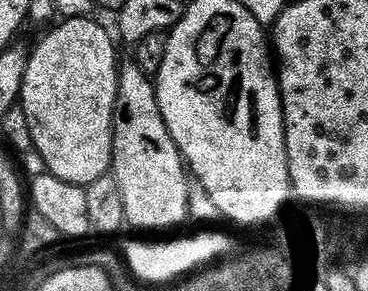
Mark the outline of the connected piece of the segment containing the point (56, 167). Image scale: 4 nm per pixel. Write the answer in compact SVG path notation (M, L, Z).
M85 16L83 18L65 18L63 20L57 21L57 26L53 28L52 31L49 32L48 35L45 36L44 39L41 40L40 43L37 44L33 50L30 50L28 54L28 63L26 64L26 72L22 76L22 88L20 89L20 96L18 99L19 109L24 111L25 118L29 124L30 136L32 137L32 145L36 148L38 152L42 154L42 159L45 161L45 168L47 173L53 174L54 176L58 176L62 180L66 180L67 182L72 182L76 186L87 187L88 183L93 182L94 180L98 180L98 176L102 176L103 174L109 173L110 167L112 165L112 114L116 111L116 89L118 88L118 57L116 58L116 46L117 43L114 41L113 35L110 33L108 35L108 30L103 26L100 22L95 22L95 17Z

